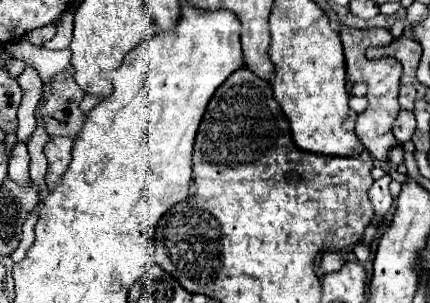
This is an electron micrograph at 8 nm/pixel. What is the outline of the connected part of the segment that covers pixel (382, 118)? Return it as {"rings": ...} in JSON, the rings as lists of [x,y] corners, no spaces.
{"rings":[[[344,26],[340,30],[340,38],[344,56],[346,56],[346,68],[348,68],[348,80],[350,82],[366,82],[368,84],[368,108],[358,114],[356,120],[356,134],[362,140],[362,144],[368,148],[368,152],[376,160],[388,160],[388,150],[396,146],[396,138],[392,134],[392,122],[396,120],[400,112],[398,104],[398,90],[400,90],[400,74],[402,74],[402,64],[394,58],[380,58],[380,60],[368,60],[364,56],[368,46],[388,46],[394,36],[386,28],[370,28],[370,30],[354,30]]]}

